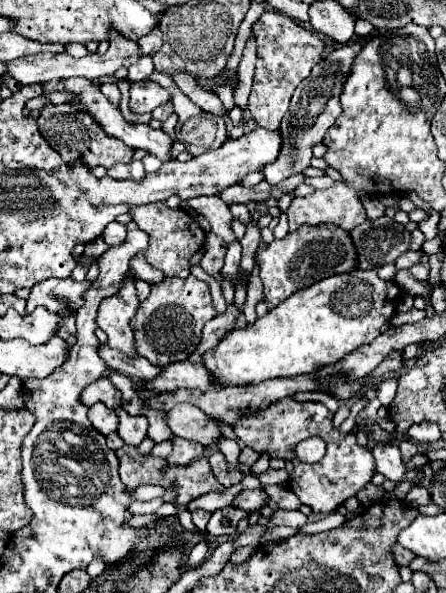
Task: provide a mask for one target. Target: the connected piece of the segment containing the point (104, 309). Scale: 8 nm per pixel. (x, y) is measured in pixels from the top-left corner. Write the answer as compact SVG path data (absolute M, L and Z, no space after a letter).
M127 282L121 292L109 296L101 302L97 314L97 326L107 334L107 346L123 352L125 356L135 356L133 348L133 330L129 328L131 318L135 316L139 306L135 284Z

